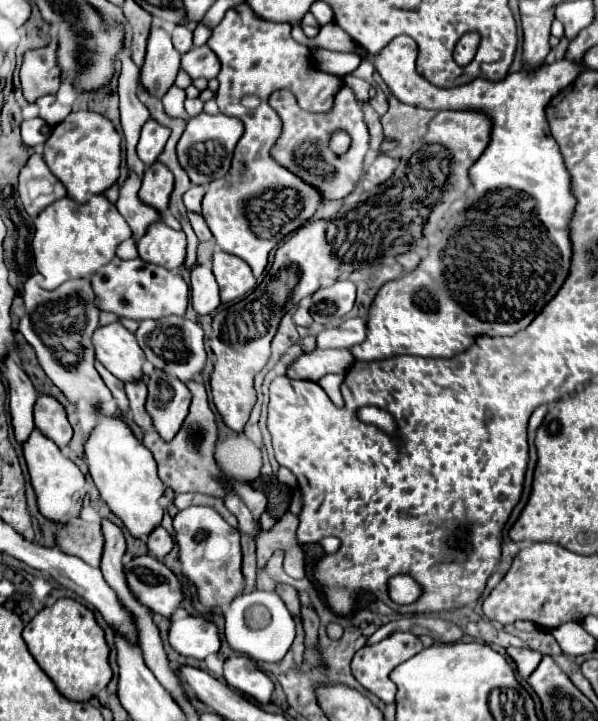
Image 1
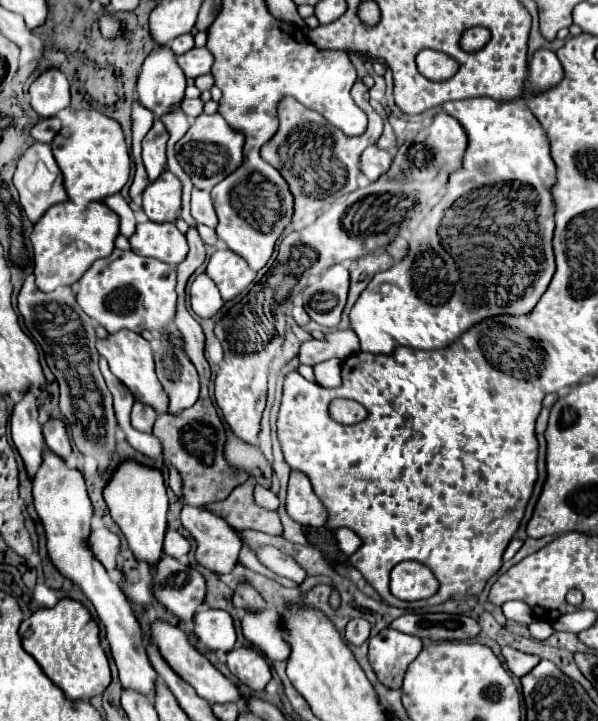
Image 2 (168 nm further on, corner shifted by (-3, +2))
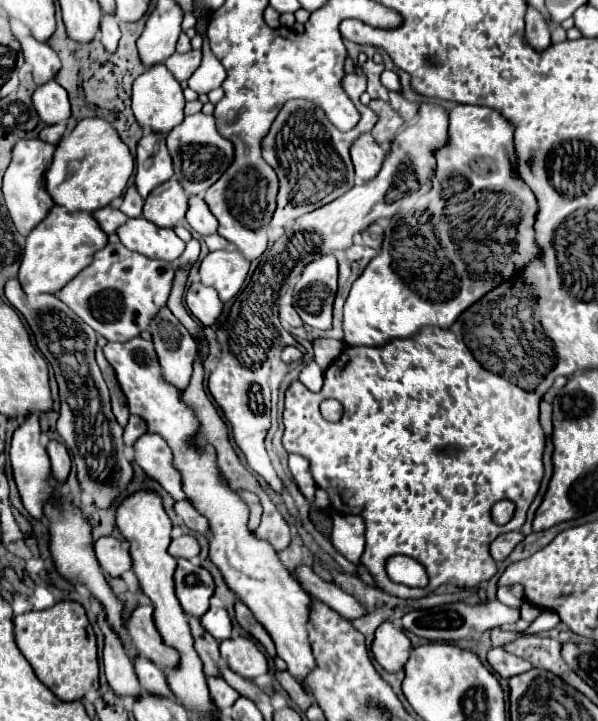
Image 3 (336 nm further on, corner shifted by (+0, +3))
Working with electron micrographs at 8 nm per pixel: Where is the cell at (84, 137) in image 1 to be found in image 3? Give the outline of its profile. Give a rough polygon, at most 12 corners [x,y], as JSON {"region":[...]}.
{"region":[[86,118],[46,170],[54,204],[92,214],[122,196],[134,156]]}

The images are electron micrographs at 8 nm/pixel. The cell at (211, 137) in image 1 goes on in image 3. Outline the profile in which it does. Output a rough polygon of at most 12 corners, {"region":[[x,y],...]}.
{"region":[[186,116],[168,134],[174,178],[204,194],[234,160],[214,116]]}

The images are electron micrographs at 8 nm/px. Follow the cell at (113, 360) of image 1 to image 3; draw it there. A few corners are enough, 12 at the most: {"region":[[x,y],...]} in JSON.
{"region":[[136,336],[104,354],[130,414],[168,442],[210,560],[298,682],[312,598],[196,446],[200,422]]}

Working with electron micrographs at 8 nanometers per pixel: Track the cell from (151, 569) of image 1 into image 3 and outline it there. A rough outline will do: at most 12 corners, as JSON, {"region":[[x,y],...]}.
{"region":[[178,558],[176,596],[186,614],[204,616],[214,594],[208,570]]}

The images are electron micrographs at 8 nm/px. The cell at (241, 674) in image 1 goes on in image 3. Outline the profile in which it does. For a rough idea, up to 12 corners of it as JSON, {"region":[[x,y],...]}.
{"region":[[252,638],[224,640],[220,656],[236,674],[256,678],[268,670]]}

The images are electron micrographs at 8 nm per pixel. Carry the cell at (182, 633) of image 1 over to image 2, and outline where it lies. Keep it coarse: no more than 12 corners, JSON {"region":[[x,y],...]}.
{"region":[[227,611],[195,613],[195,641],[205,651],[229,653],[235,627]]}

